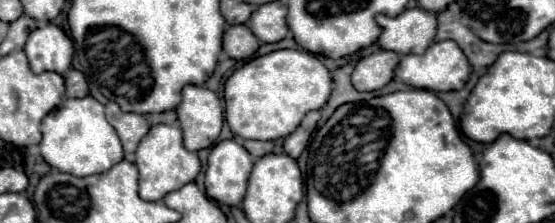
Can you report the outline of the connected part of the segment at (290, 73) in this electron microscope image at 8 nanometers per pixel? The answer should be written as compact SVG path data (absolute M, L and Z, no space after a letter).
M275 50L257 56L235 70L225 82L225 120L233 134L251 140L277 140L295 132L303 116L311 110L321 110L331 94L331 74L325 64L305 50Z

